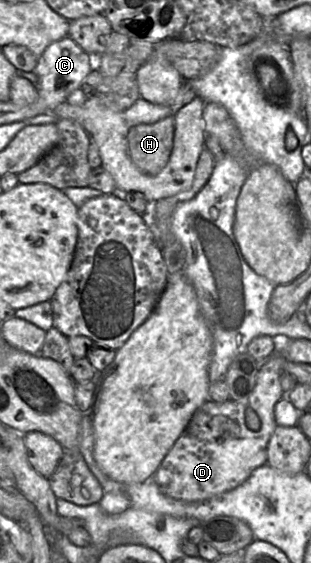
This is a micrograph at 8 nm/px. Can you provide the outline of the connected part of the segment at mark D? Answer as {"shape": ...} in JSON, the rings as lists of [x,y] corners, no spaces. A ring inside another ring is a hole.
{"shape":[[[274,352],[261,363],[255,386],[246,400],[228,399],[219,403],[208,399],[194,412],[185,430],[154,474],[154,480],[164,495],[185,502],[208,500],[238,487],[256,468],[266,464],[267,443],[277,426],[275,405],[287,395],[280,385],[280,376],[284,372],[283,359],[281,353]]]}

